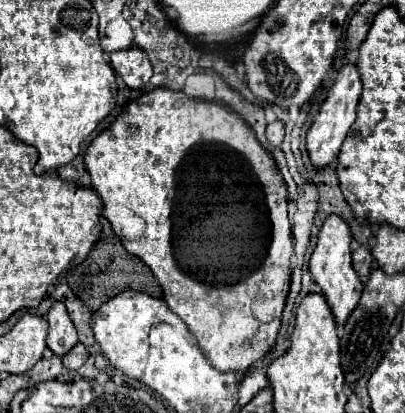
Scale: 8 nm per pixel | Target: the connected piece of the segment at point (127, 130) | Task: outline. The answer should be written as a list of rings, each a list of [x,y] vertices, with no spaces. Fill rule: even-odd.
[[[158,87],[130,101],[126,109],[116,117],[116,121],[88,145],[84,153],[84,165],[92,177],[94,191],[104,201],[104,217],[110,221],[114,233],[120,237],[122,245],[132,255],[140,257],[152,269],[154,277],[162,285],[164,301],[178,317],[182,317],[182,321],[186,321],[188,329],[198,339],[200,347],[204,349],[208,361],[220,371],[246,371],[252,363],[262,359],[266,351],[272,349],[278,329],[280,329],[282,309],[284,309],[284,301],[290,287],[290,273],[292,273],[290,263],[292,263],[294,247],[292,247],[292,231],[290,231],[288,211],[286,211],[288,191],[286,191],[282,173],[278,171],[268,151],[258,143],[254,131],[242,121],[242,117],[234,113],[232,109],[222,107],[216,101],[196,99],[196,97],[188,97],[184,91]]]

